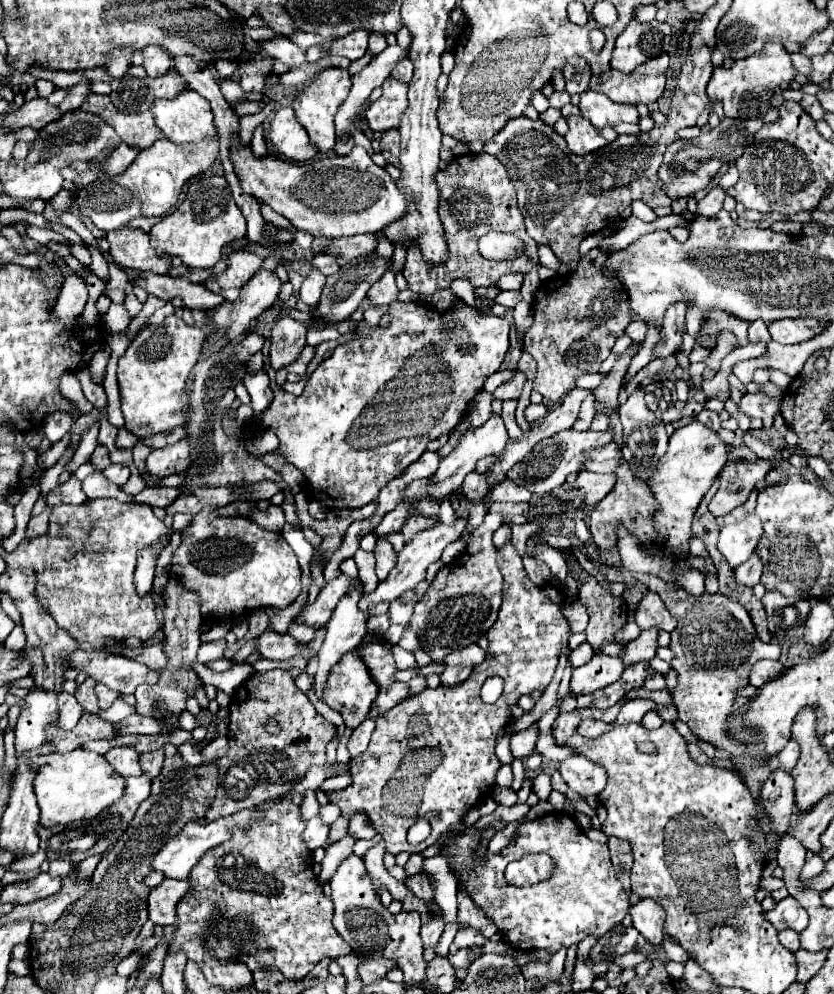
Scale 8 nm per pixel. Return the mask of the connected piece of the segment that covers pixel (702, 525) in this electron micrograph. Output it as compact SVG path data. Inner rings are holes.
M715 482L715 484L711 486L711 490L703 496L703 500L701 500L699 508L697 508L695 520L693 520L693 536L701 538L701 540L705 542L707 552L709 552L709 532L715 532L715 534L717 534L717 522L715 522L715 518L709 514L707 504L709 504L709 500L715 496L717 488L719 488L719 482Z

